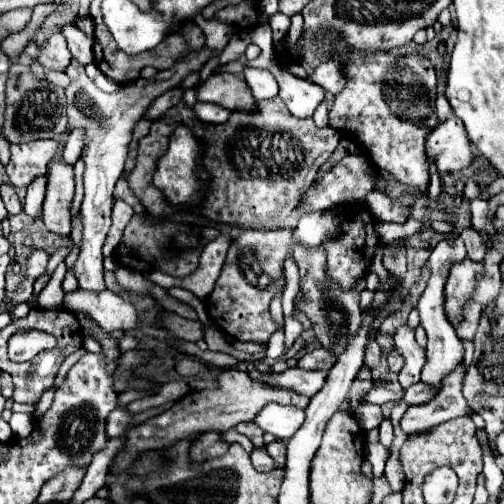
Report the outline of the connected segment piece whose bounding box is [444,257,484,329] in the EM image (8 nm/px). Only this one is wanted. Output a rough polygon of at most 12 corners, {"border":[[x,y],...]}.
{"border":[[482,261],[454,263],[444,285],[444,311],[454,329],[478,287]]}

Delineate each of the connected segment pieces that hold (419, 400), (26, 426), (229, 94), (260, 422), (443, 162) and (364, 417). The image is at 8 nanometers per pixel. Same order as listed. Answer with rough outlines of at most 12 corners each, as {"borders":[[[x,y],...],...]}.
{"borders":[[[414,383],[402,393],[408,405],[422,405],[434,397],[424,383]],[[14,413],[8,423],[14,437],[28,437],[34,419],[28,413]],[[214,73],[196,85],[196,99],[254,111],[246,81]],[[268,403],[254,417],[262,431],[288,439],[304,409]],[[450,117],[426,135],[426,155],[440,173],[472,161],[464,123]],[[366,399],[354,415],[364,431],[378,427],[384,419],[380,405]]]}

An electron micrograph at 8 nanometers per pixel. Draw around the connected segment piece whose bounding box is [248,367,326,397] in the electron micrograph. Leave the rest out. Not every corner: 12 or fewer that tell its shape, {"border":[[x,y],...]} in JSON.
{"border":[[250,367],[254,381],[312,397],[324,385],[326,371],[296,367],[284,373],[260,373]]}

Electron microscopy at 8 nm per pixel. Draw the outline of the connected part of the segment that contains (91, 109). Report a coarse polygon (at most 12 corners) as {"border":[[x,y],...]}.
{"border":[[210,57],[102,93],[66,67],[68,127],[86,129],[78,287],[104,291],[102,243],[134,123]]}

